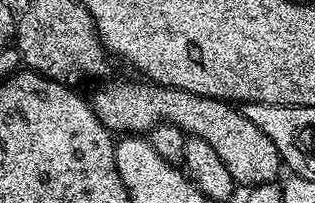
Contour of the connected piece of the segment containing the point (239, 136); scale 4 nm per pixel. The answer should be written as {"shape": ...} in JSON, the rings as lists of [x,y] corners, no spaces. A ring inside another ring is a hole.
{"shape":[[[107,79],[102,82],[107,84],[100,85],[92,95],[96,118],[100,118],[111,134],[146,134],[158,124],[171,124],[185,132],[187,137],[204,138],[204,142],[216,150],[220,162],[228,166],[228,174],[232,174],[235,185],[257,186],[279,179],[278,171],[283,171],[284,165],[276,146],[272,146],[272,138],[248,122],[245,114],[233,103],[137,79]]]}

